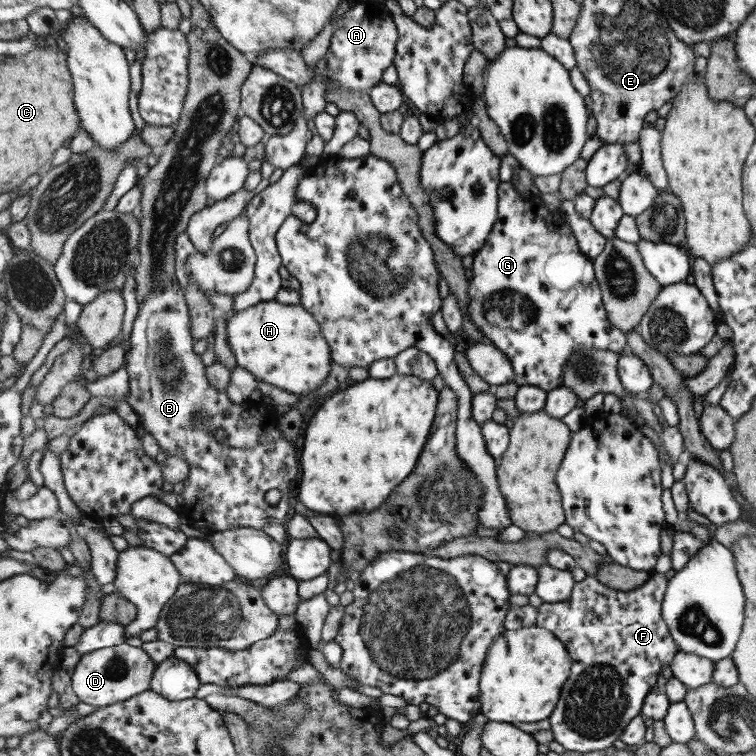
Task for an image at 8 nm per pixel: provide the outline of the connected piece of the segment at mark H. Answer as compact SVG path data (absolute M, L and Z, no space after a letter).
M273 300L232 311L227 336L241 368L249 370L261 381L295 395L307 395L319 389L331 373L334 355L330 343L323 336L318 319L302 304L289 305Z

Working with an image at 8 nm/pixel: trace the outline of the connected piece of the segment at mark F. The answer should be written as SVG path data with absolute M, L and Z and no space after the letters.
M651 573L649 581L628 591L609 588L596 576L588 576L576 582L569 599L556 603L543 602L538 608L536 625L551 630L566 643L573 662L559 706L555 708L555 714L548 718L554 739L566 750L590 753L609 748L613 742L620 740L631 720L642 714L649 693L657 690L655 684L663 668L670 666L680 651L670 626L663 618L662 604L670 578L667 574Z

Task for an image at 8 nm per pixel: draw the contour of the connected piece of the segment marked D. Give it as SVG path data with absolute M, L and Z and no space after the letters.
M125 643L81 656L72 672L72 683L74 691L82 702L99 708L127 701L147 692L151 689L151 680L157 669L158 663L142 646Z

